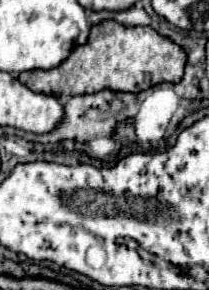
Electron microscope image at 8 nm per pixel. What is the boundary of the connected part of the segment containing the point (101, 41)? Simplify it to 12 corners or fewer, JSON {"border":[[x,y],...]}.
{"border":[[103,20],[51,70],[55,96],[141,92],[183,78],[185,52],[149,26]]}

